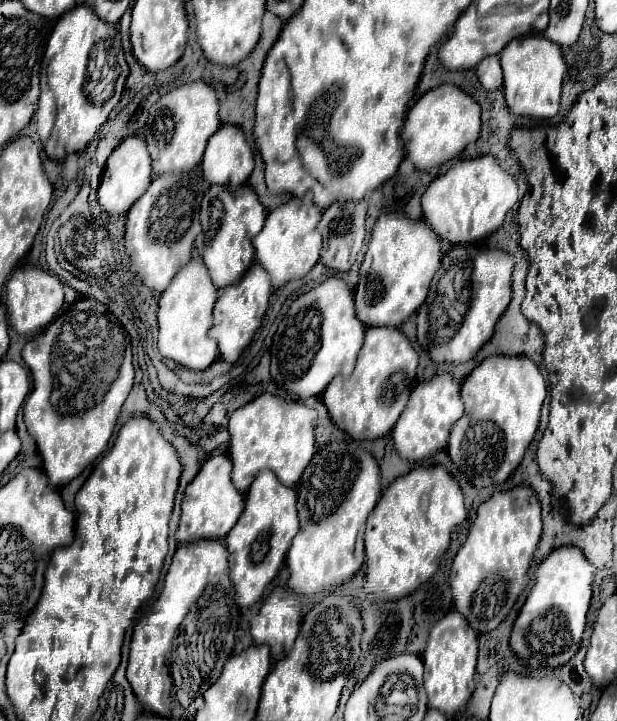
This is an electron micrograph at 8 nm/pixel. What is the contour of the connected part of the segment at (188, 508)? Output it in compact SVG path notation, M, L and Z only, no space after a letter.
M217 454L201 466L201 472L193 478L193 482L185 490L185 498L181 506L181 522L175 534L179 544L201 540L201 538L223 540L227 532L233 528L233 524L239 520L245 506L245 498L233 486L231 470L233 470L233 462L225 454Z

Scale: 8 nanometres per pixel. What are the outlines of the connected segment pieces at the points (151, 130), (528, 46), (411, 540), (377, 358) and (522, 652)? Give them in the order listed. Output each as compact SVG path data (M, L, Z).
M191 82L191 84L177 86L151 106L145 124L145 140L153 160L155 174L187 172L199 166L207 140L221 126L217 108L219 108L217 94L205 82Z
M529 34L511 40L501 52L503 66L503 88L507 108L519 116L533 118L553 118L559 110L561 84L565 76L563 54L557 44L547 40L543 34Z
M427 466L427 468L415 468L407 472L405 476L399 476L389 484L389 488L383 492L381 500L377 502L377 508L371 512L367 520L365 530L365 580L369 592L377 600L399 600L407 594L411 594L417 586L421 586L425 580L429 580L437 572L437 562L449 548L451 530L461 524L467 516L465 504L463 504L463 492L459 484L449 476L449 472L443 466Z
M367 328L353 374L347 380L343 380L341 374L335 376L323 392L323 404L327 406L331 420L357 440L385 436L395 426L409 400L411 388L415 386L417 358L417 352L401 330Z
M575 546L555 548L537 568L535 584L513 624L511 648L533 668L557 668L571 660L579 650L585 618L591 602L595 568Z

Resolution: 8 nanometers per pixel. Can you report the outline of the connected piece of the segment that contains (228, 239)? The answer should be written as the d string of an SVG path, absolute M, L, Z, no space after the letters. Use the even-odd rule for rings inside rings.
M243 184L239 188L211 186L205 192L205 200L201 206L201 234L195 240L195 250L207 264L211 280L213 284L217 284L217 288L233 284L233 280L239 280L241 272L245 272L245 268L253 264L255 248L251 240L257 232L261 232L265 216L267 212L249 184Z

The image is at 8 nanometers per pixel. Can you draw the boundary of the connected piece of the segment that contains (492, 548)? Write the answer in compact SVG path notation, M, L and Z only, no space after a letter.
M529 486L493 492L477 510L465 544L451 566L451 592L455 610L461 612L477 632L493 630L509 614L527 586L527 570L541 538L541 506Z

